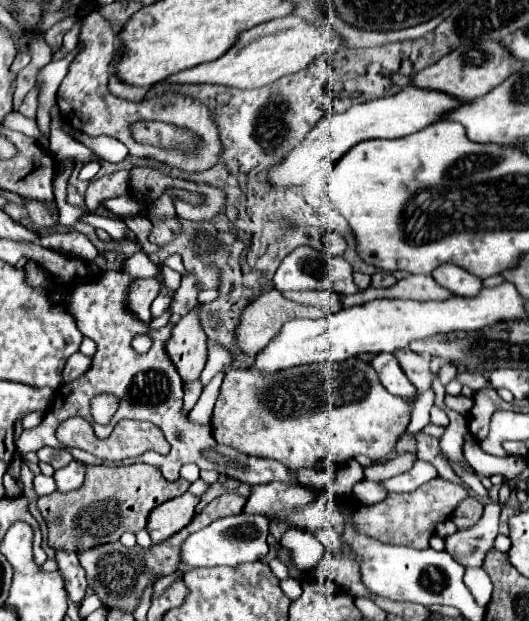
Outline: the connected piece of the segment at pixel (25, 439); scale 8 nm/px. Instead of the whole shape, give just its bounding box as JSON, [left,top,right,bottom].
[18,273,294,485]

